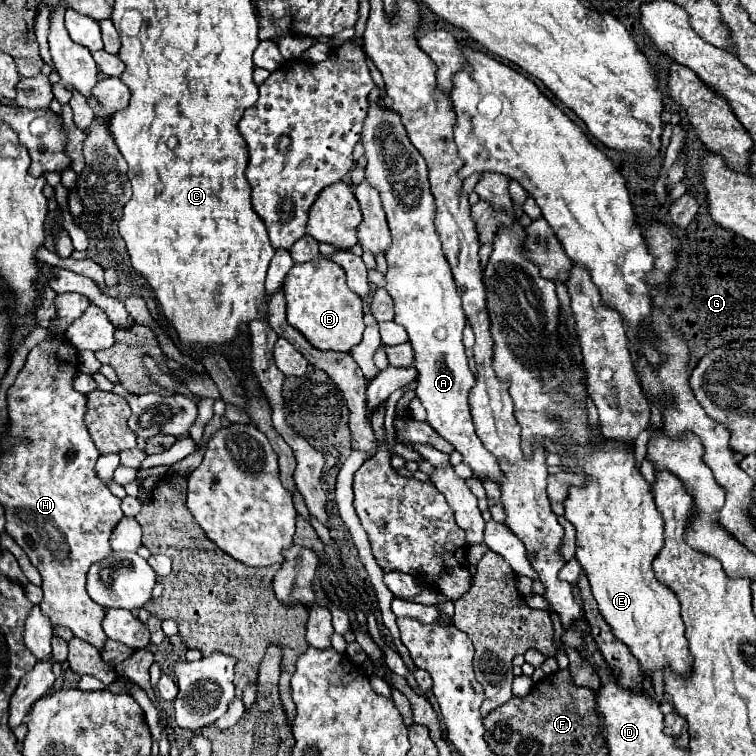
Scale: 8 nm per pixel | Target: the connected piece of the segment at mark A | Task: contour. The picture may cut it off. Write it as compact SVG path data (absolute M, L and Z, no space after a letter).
M379 101L369 103L361 143L367 157L365 179L375 189L381 189L383 209L393 235L393 243L385 253L389 263L385 289L395 303L395 323L407 329L409 341L415 349L415 367L419 371L415 393L427 411L427 423L463 455L463 463L471 467L473 477L479 481L491 479L501 483L503 473L497 459L481 443L469 407L469 391L473 389L475 375L467 365L461 341L465 313L455 291L449 261L443 255L433 227L435 201L429 191L425 159L409 141L401 115Z

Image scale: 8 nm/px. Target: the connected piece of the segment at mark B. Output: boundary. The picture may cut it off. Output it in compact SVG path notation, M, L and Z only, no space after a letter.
M319 255L307 263L295 263L283 281L283 293L287 301L287 321L301 331L317 349L351 351L361 341L365 331L363 301L347 287L345 271L329 257Z

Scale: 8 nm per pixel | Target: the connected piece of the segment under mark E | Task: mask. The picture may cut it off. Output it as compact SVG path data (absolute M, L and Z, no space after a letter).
M605 441L605 447L593 455L577 455L583 461L573 465L567 463L569 471L587 473L593 477L583 489L571 489L565 501L565 517L577 529L577 561L581 563L593 595L597 599L599 611L605 621L611 625L613 635L621 639L633 655L639 659L645 673L653 673L653 669L671 667L679 675L685 675L691 667L689 645L685 639L685 625L679 615L679 601L663 583L659 583L653 575L651 563L659 555L663 547L663 519L655 509L655 501L651 495L649 485L641 477L639 469L635 467L635 457L617 441Z

